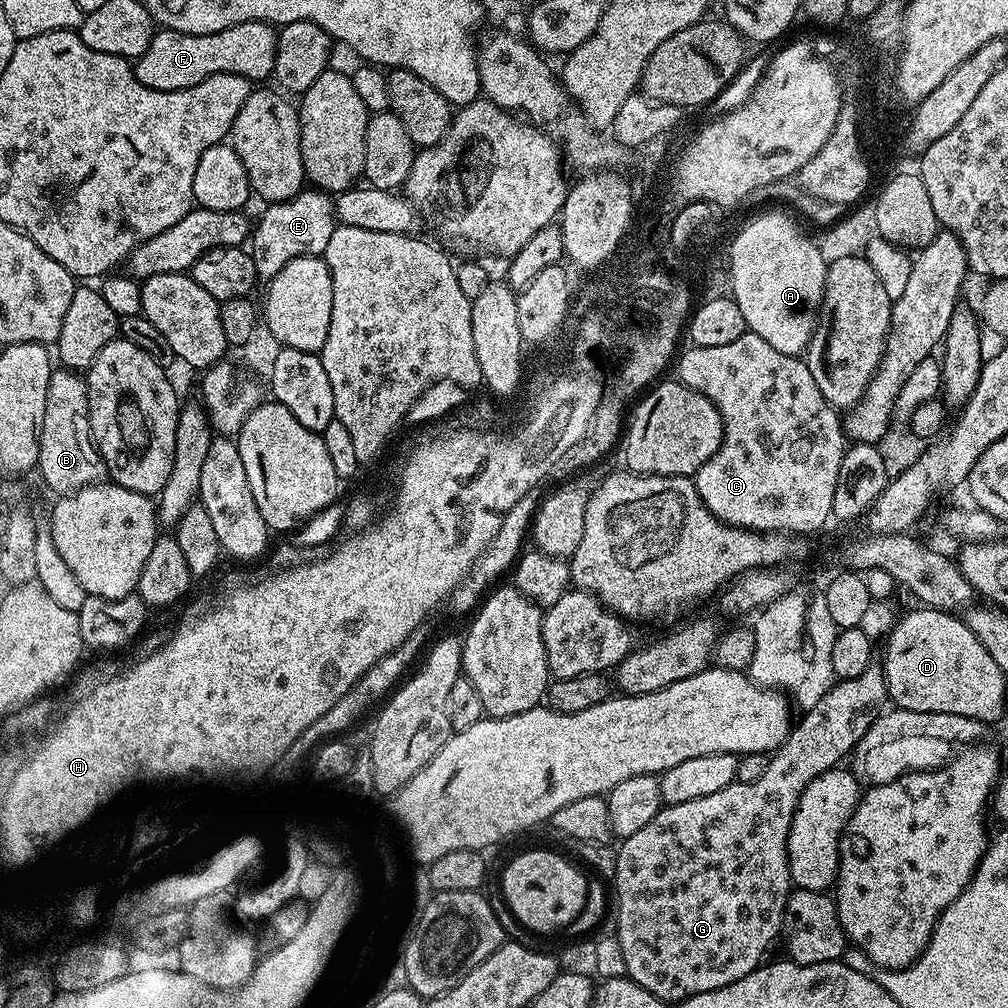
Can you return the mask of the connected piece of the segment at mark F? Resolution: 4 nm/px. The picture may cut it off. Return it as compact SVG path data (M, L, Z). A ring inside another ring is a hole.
M251 20L230 26L226 30L218 30L214 34L186 34L173 28L161 27L153 31L150 46L140 56L135 57L134 71L142 86L150 86L150 90L173 92L190 86L198 86L207 76L214 74L238 74L253 82L264 82L274 73L276 61L277 29L264 20Z

